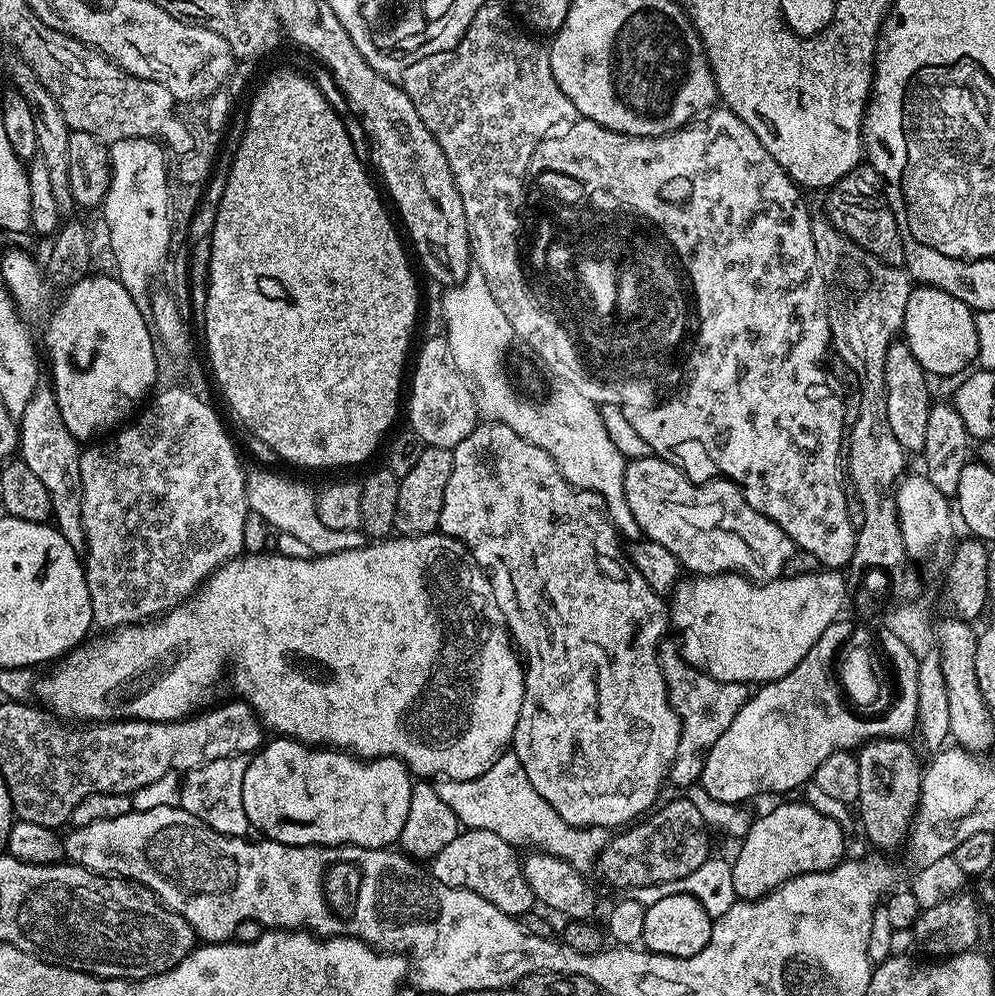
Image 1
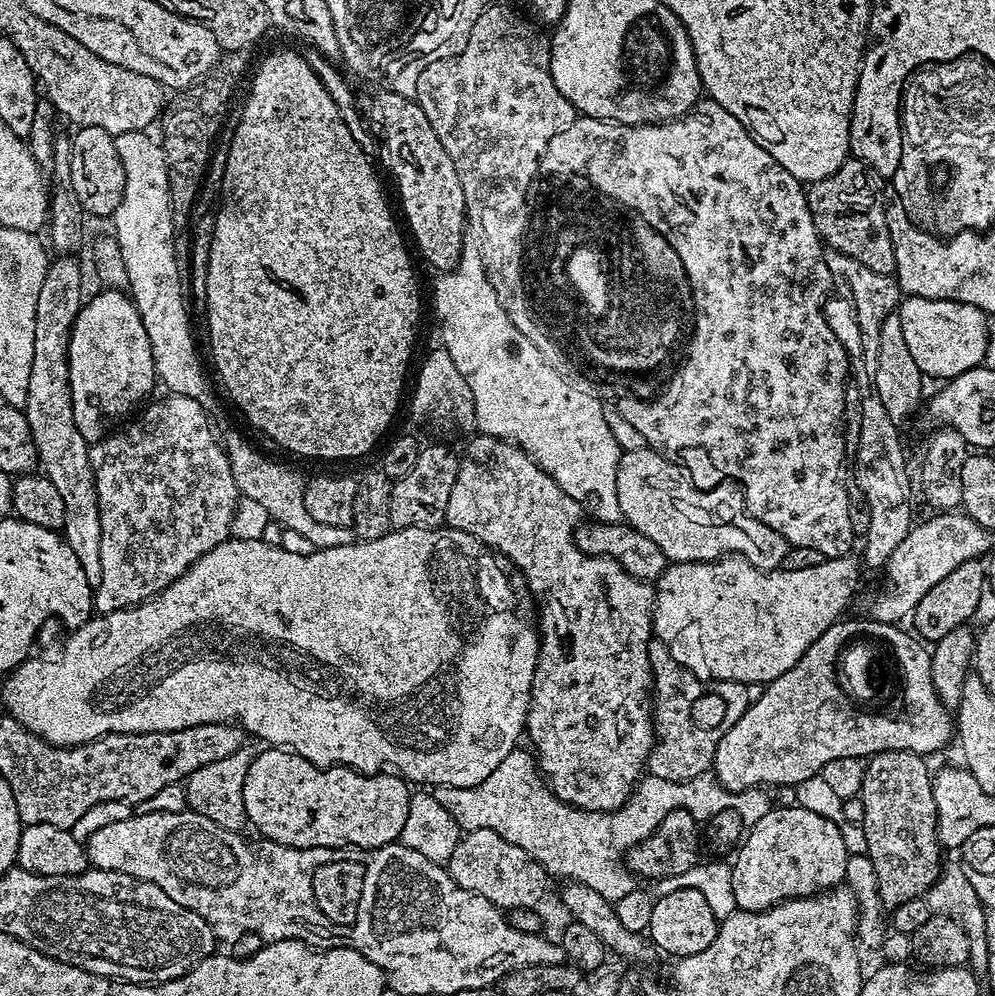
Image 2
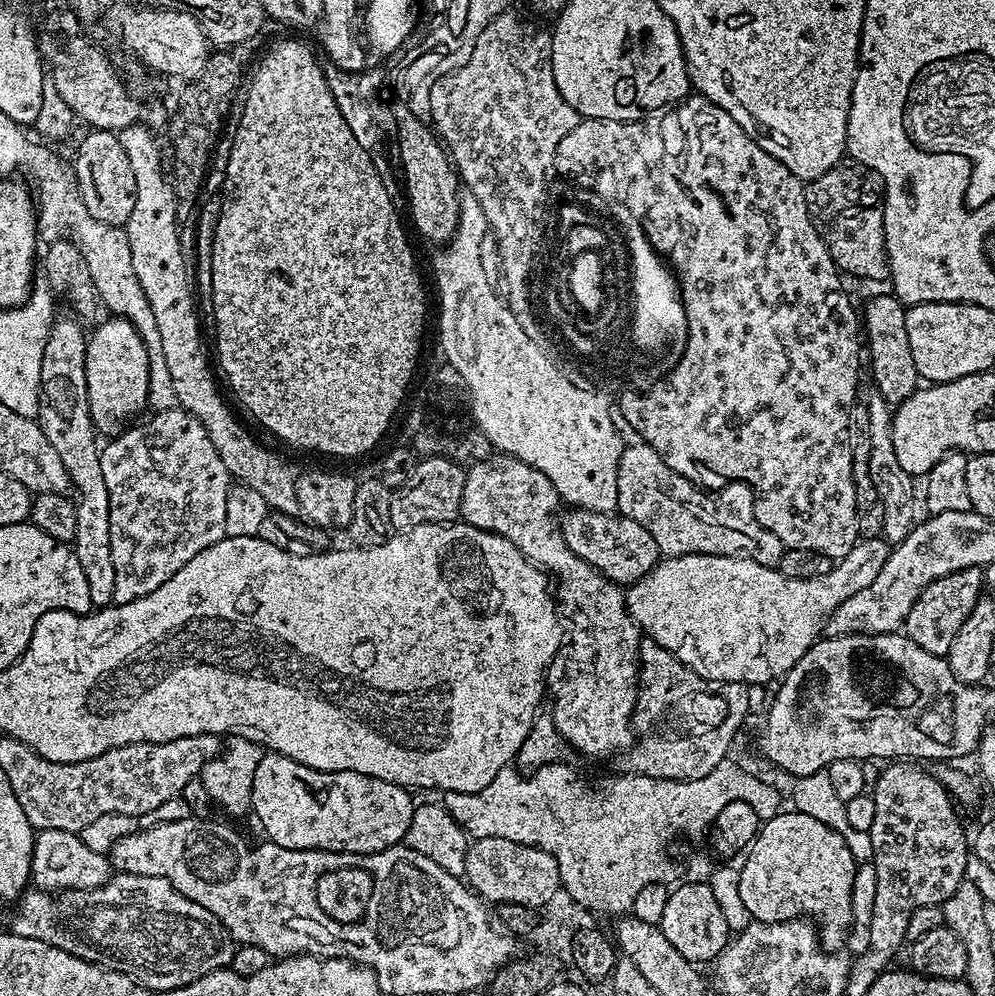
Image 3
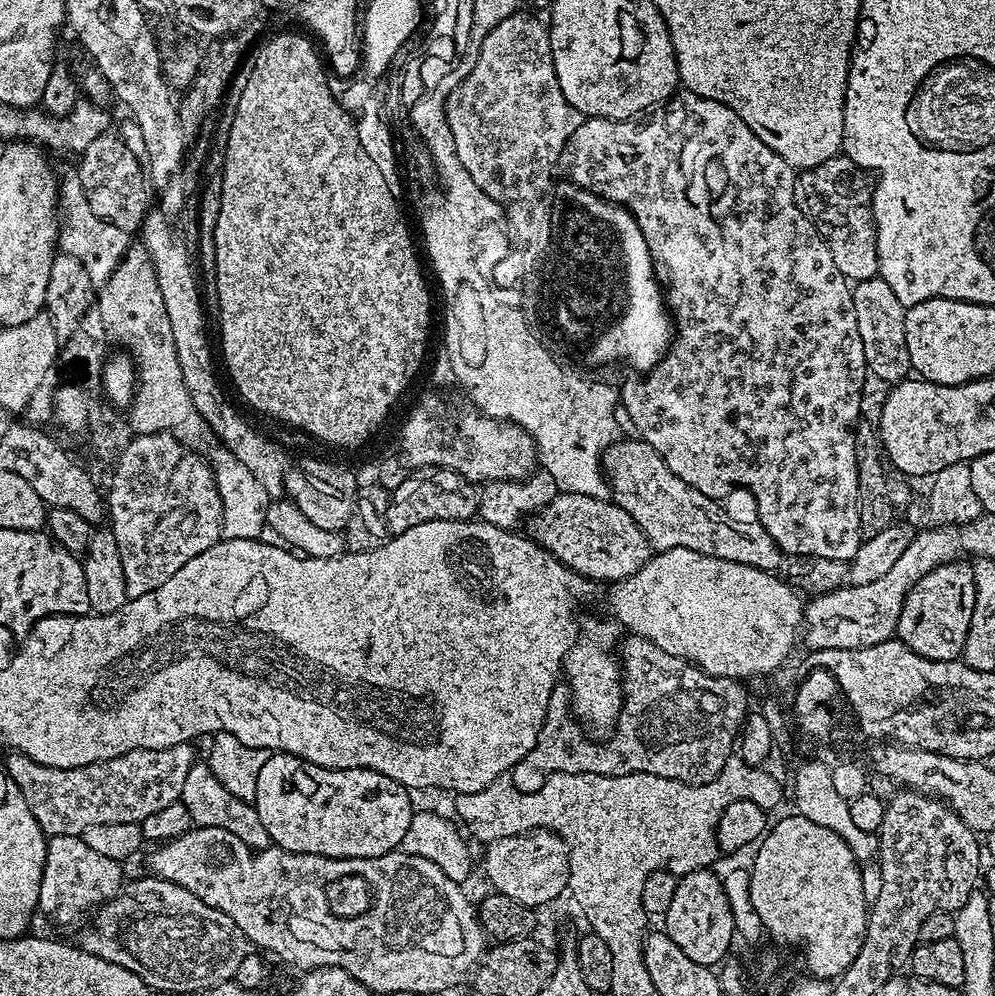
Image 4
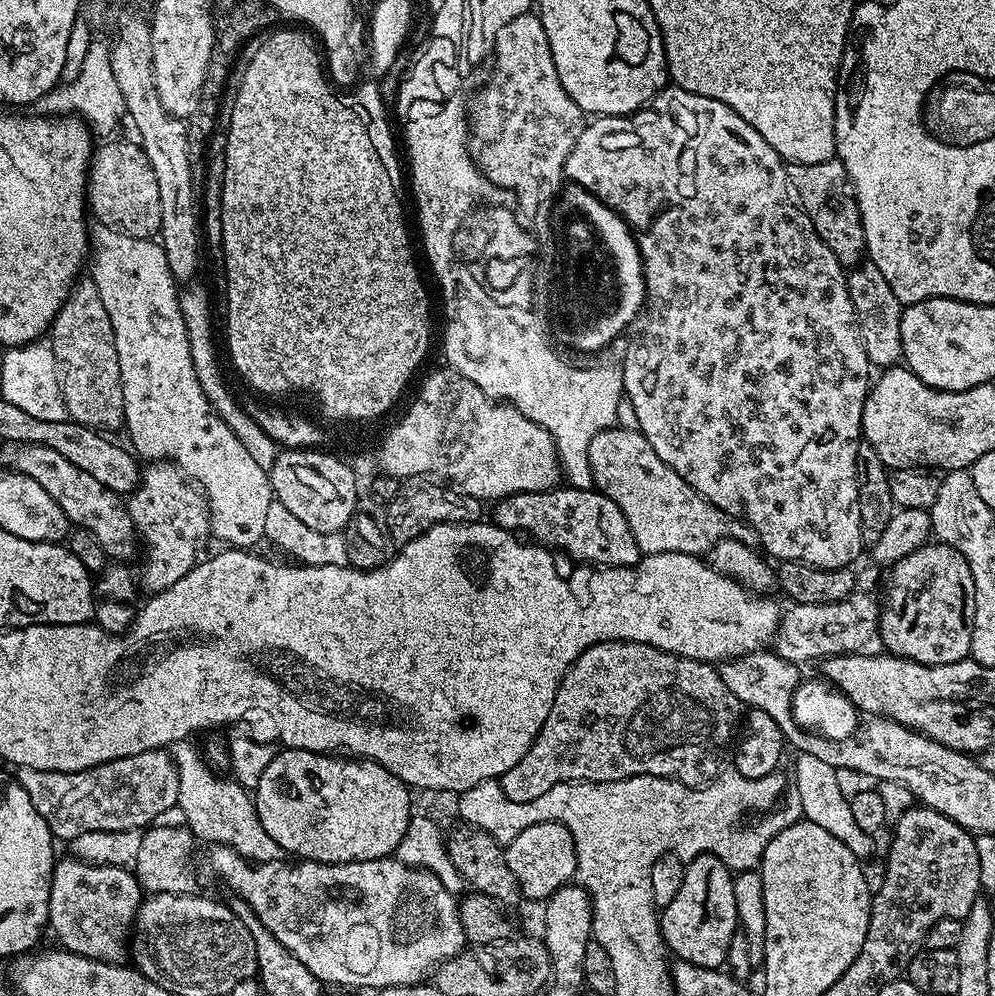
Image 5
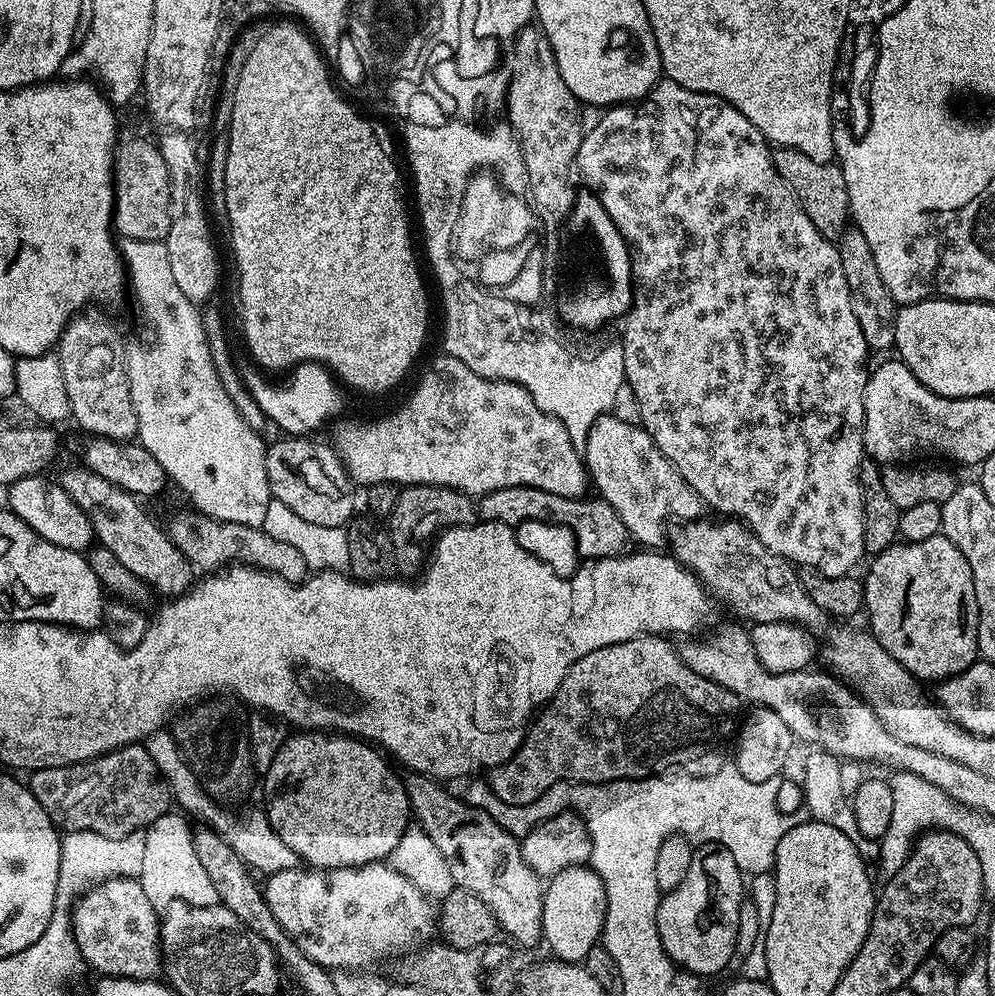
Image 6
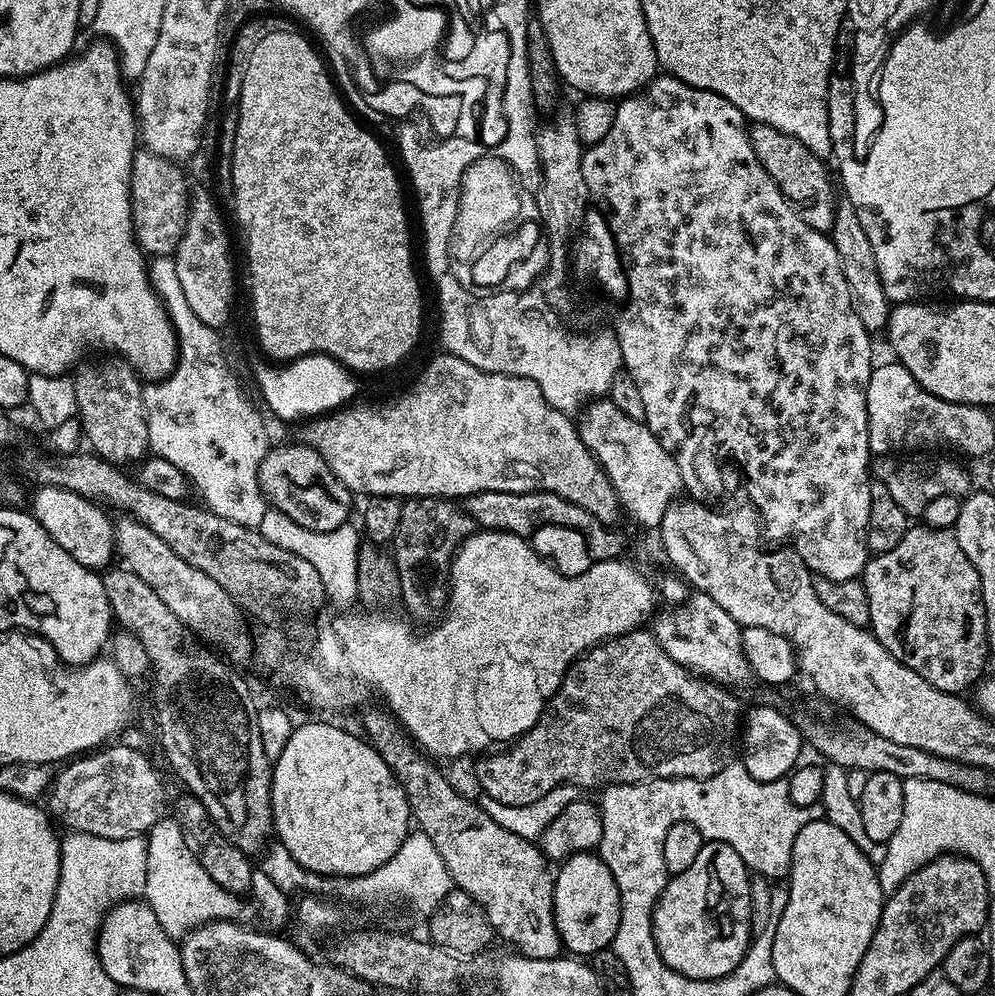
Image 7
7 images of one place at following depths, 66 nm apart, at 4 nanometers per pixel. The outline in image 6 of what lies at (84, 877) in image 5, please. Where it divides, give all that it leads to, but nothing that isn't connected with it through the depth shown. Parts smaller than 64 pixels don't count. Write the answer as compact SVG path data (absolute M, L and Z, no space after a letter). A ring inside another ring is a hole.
M112 876L92 885L75 901L70 912L72 937L80 951L81 961L88 964L101 977L125 976L131 980L150 980L162 972L162 949L160 947L160 927L158 912L136 878L131 876Z

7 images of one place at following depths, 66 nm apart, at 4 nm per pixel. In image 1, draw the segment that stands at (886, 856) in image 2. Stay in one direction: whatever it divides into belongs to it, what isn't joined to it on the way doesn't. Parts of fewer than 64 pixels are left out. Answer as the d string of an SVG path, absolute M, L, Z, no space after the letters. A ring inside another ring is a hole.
M889 738L886 740L872 740L855 753L858 766L858 807L860 806L859 823L864 823L864 832L872 844L880 848L896 848L905 843L912 826L912 819L916 816L916 808L920 804L920 778L922 764L916 761L916 754L904 738Z

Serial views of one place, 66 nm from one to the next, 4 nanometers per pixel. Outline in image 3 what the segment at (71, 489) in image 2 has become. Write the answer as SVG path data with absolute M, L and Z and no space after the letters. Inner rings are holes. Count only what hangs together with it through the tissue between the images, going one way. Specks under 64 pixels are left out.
M57 317L47 336L42 356L39 414L37 424L54 446L66 467L68 479L77 490L75 538L72 549L86 573L93 607L109 607L114 594L114 564L110 554L109 490L102 473L100 444L89 412L85 376L85 350L88 338L75 317Z

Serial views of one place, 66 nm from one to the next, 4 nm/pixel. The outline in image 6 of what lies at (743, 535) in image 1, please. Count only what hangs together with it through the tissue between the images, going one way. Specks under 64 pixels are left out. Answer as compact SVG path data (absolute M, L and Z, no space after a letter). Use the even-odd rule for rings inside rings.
M605 414L597 418L590 426L588 436L582 445L582 459L588 469L588 475L594 488L597 488L599 499L605 500L608 505L622 518L626 526L629 537L636 540L637 545L645 549L652 550L660 543L665 543L666 528L664 532L663 520L668 520L673 516L673 521L687 522L698 520L705 515L706 505L701 500L700 495L690 487L678 474L678 470L658 450L656 443L650 438L650 434L640 424L622 422L622 418Z

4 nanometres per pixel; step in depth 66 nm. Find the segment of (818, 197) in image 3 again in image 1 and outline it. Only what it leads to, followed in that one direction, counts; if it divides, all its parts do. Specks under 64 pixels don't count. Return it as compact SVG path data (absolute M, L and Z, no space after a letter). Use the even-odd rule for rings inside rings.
M861 162L854 170L850 170L850 174L846 174L840 179L839 182L837 182L837 184L833 184L831 188L827 189L826 196L828 196L828 201L825 202L825 209L823 208L823 211L826 213L828 221L830 221L830 223L832 223L833 226L837 228L837 230L839 230L843 236L850 238L858 246L862 246L867 252L874 254L879 258L879 260L887 262L887 264L890 266L894 266L895 268L904 268L904 247L902 246L902 234L898 230L898 222L894 218L892 207L890 207L888 204L888 197L884 195L884 186L884 181L881 180L880 175L873 170L871 164L867 162Z

